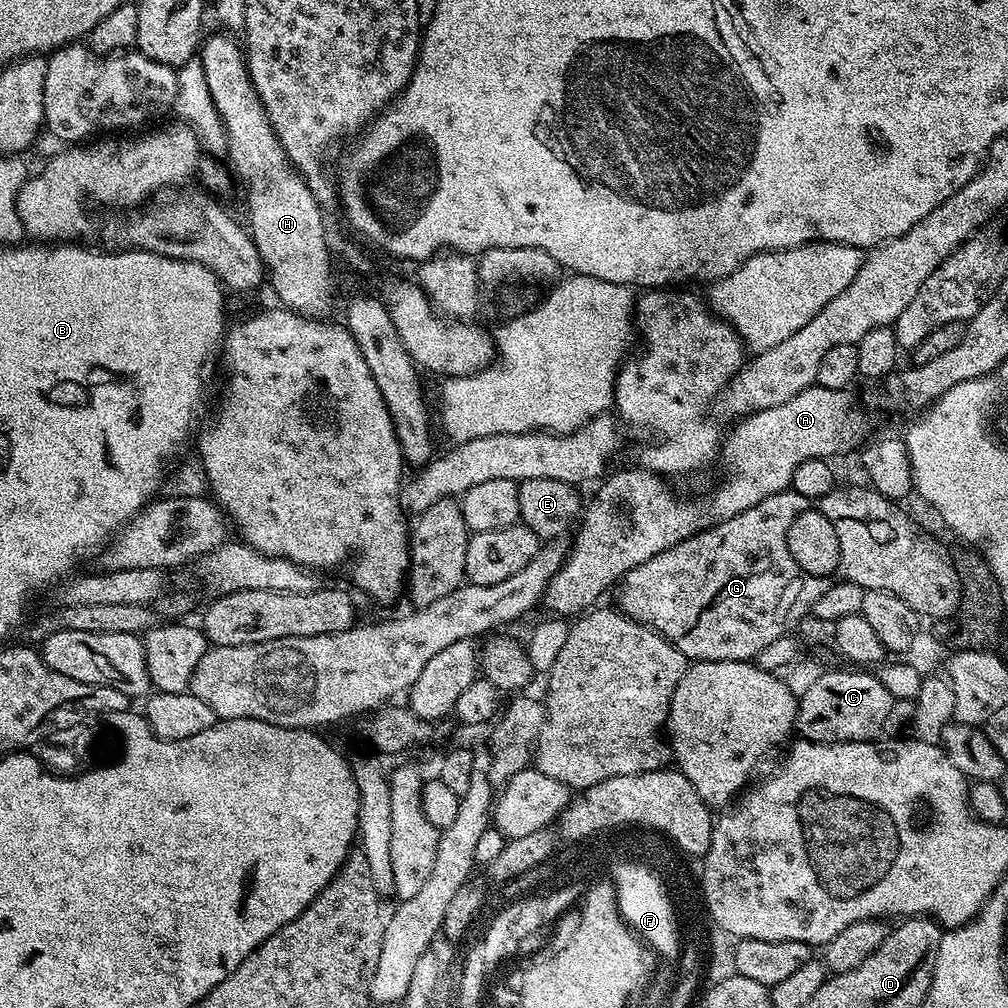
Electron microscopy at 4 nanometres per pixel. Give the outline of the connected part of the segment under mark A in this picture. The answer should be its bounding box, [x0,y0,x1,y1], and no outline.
[543,386,869,618]

